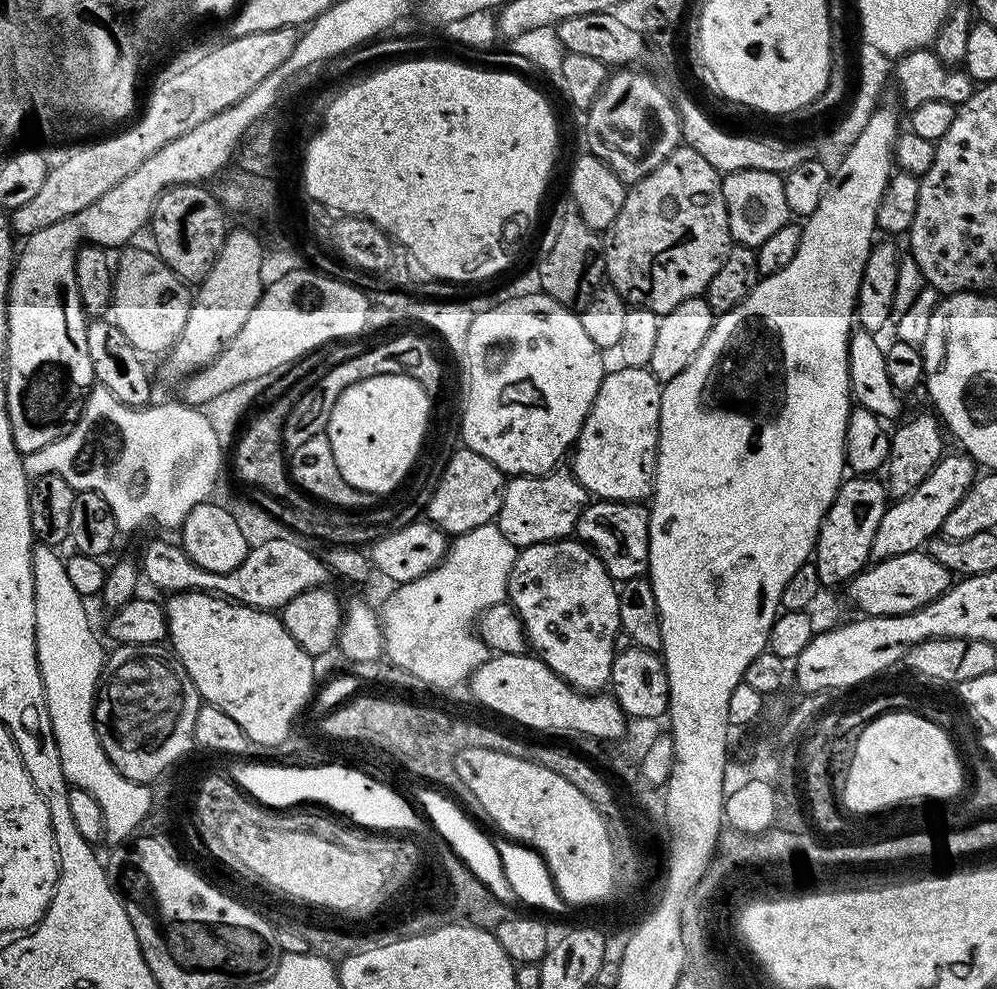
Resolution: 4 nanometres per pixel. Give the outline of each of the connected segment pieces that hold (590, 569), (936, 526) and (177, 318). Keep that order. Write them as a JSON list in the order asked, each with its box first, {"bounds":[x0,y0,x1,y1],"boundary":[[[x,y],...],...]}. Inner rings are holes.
[{"bounds":[506,538,621,694],"boundary":[[[565,538],[538,542],[517,551],[516,561],[510,570],[506,600],[520,615],[531,651],[540,657],[540,661],[550,666],[550,670],[554,670],[554,674],[561,676],[572,688],[596,694],[609,687],[610,666],[616,657],[614,638],[621,631],[619,597],[617,581],[610,578],[598,554],[575,538]]]},{"bounds":[870,454,978,561],"boundary":[[[959,454],[941,456],[938,466],[930,470],[928,477],[914,491],[893,499],[878,522],[878,534],[874,534],[874,546],[870,546],[873,561],[894,558],[898,554],[921,551],[933,536],[943,529],[946,514],[962,502],[962,498],[972,489],[978,475],[978,465],[971,456]]]},{"bounds":[111,248,192,354],"boundary":[[[136,248],[133,252],[127,252],[123,253],[125,256],[120,264],[118,260],[114,268],[111,319],[140,354],[167,353],[178,342],[192,308],[189,285],[175,276],[155,251],[143,252]]]}]

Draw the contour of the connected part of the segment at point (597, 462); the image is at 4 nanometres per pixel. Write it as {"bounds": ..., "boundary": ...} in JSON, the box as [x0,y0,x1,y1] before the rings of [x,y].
{"bounds":[570,366,661,502],"boundary":[[[616,366],[605,375],[571,453],[570,471],[589,497],[633,502],[651,497],[660,437],[661,387],[661,381],[647,368]]]}

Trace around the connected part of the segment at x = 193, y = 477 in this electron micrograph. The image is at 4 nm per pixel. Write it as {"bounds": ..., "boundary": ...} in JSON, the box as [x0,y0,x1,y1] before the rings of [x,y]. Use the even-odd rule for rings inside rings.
{"bounds":[24,386,225,532],"boundary":[[[96,386],[89,391],[85,401],[84,408],[80,411],[80,417],[74,427],[71,428],[58,442],[50,442],[50,446],[42,446],[42,450],[34,450],[24,456],[24,473],[30,478],[54,474],[66,478],[70,486],[81,492],[103,492],[106,499],[112,502],[112,513],[116,519],[117,529],[132,532],[135,528],[143,526],[147,520],[153,520],[156,524],[161,524],[164,528],[179,529],[183,521],[190,514],[194,506],[207,501],[212,496],[211,492],[216,488],[216,479],[220,476],[220,463],[224,460],[225,449],[218,442],[218,435],[214,434],[214,429],[207,421],[207,414],[199,407],[190,407],[183,402],[176,404],[157,404],[153,403],[148,407],[132,408],[130,405],[124,405],[110,392],[110,390],[101,386]]]}

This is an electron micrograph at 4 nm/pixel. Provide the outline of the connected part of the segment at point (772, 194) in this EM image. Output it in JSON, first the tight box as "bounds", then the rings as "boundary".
{"bounds":[721,170,790,248],"boundary":[[[738,170],[727,173],[721,179],[722,198],[726,202],[726,218],[730,222],[730,234],[737,244],[757,248],[770,234],[782,230],[790,222],[786,206],[784,178],[779,172],[766,170]]]}

